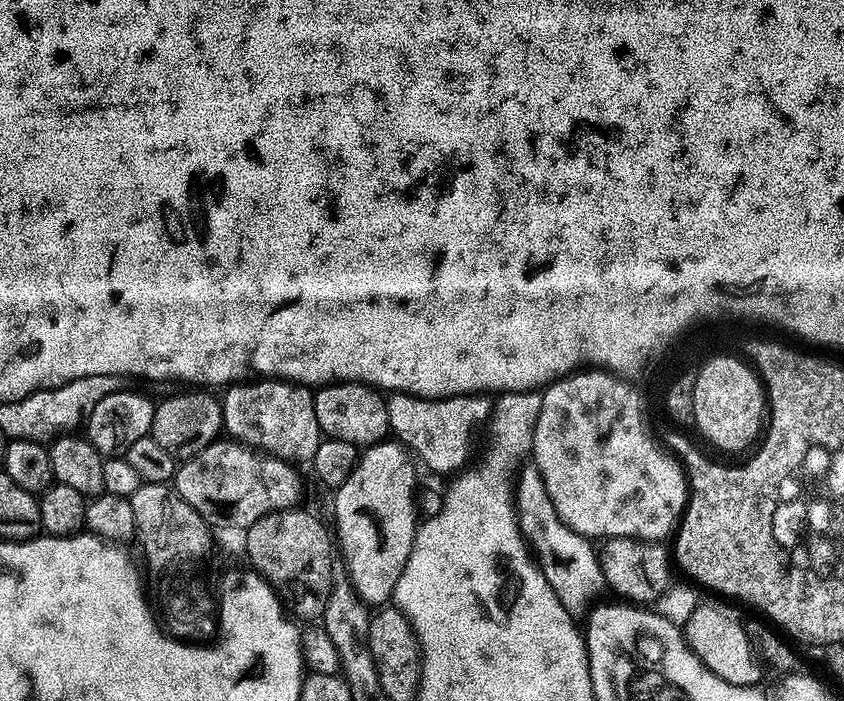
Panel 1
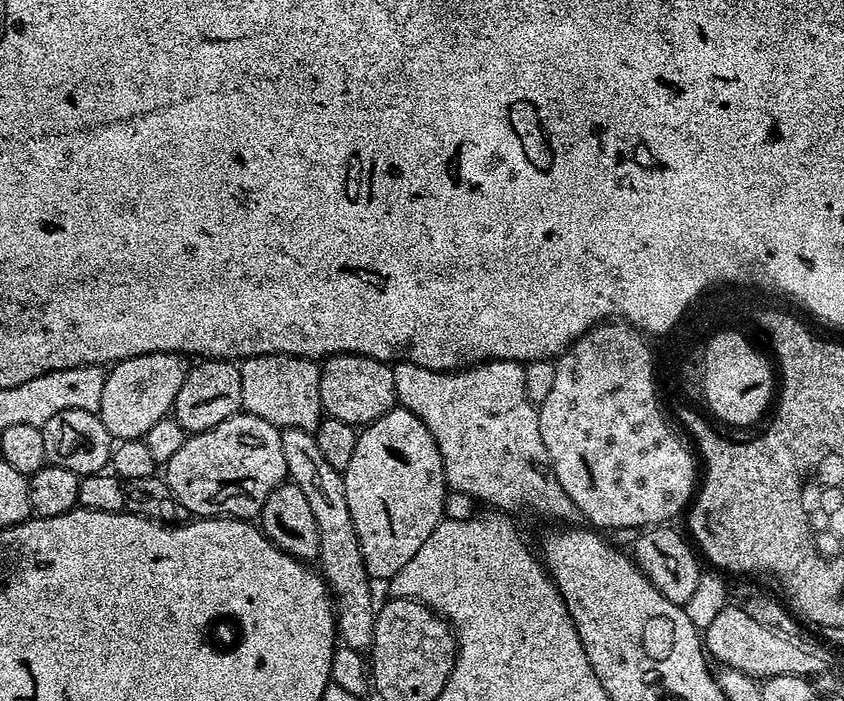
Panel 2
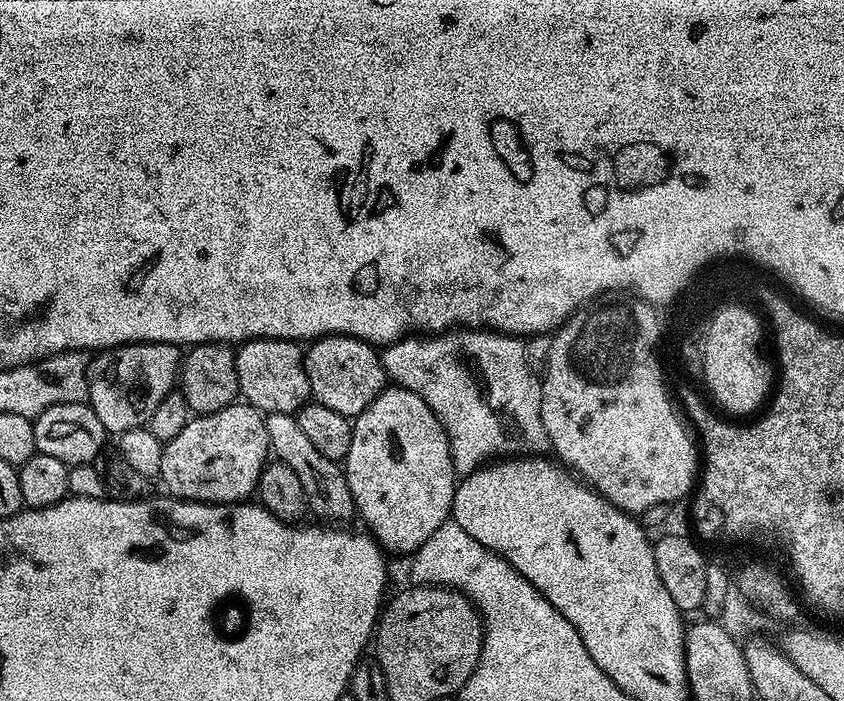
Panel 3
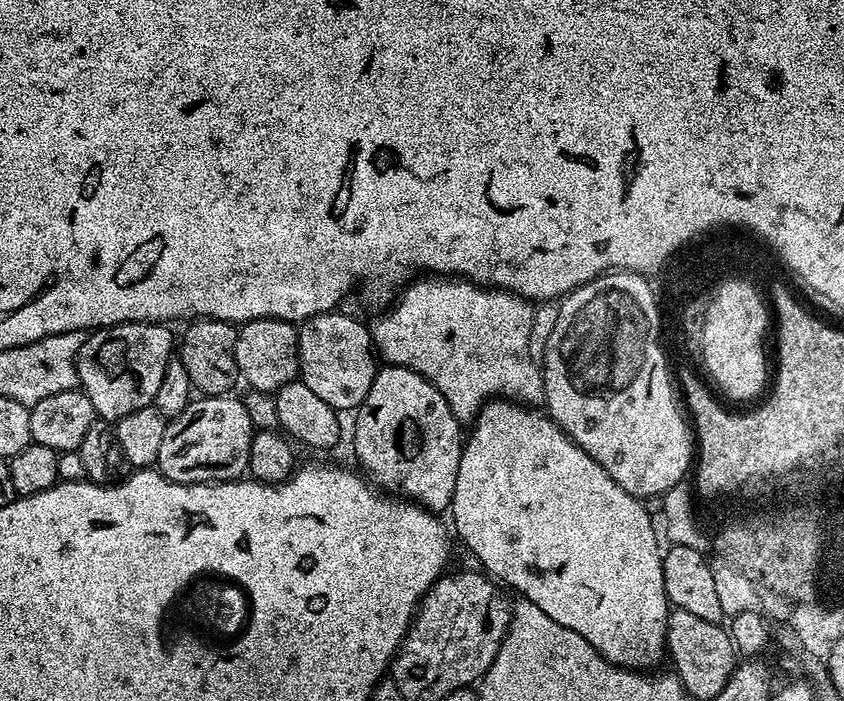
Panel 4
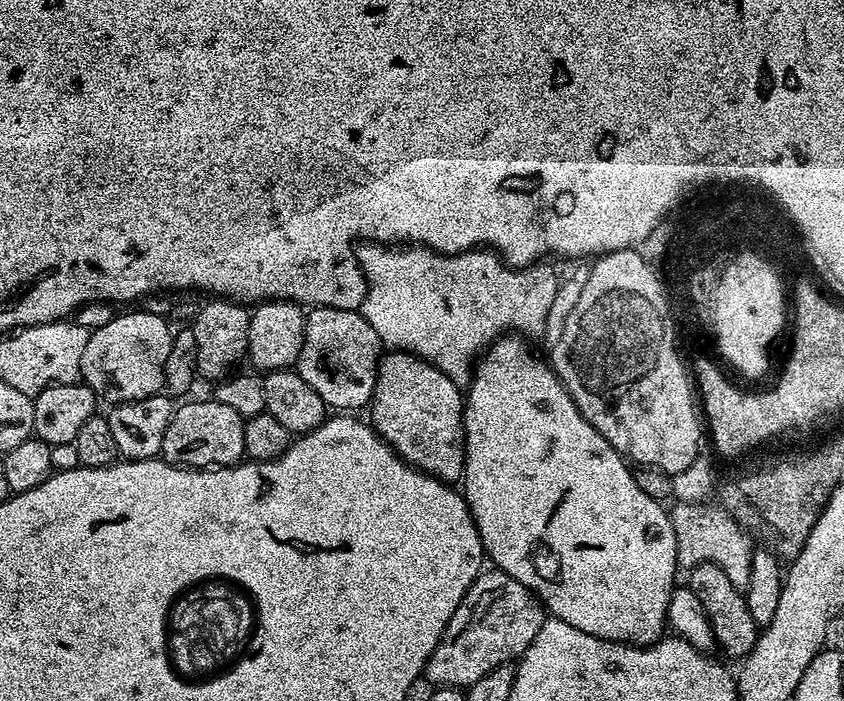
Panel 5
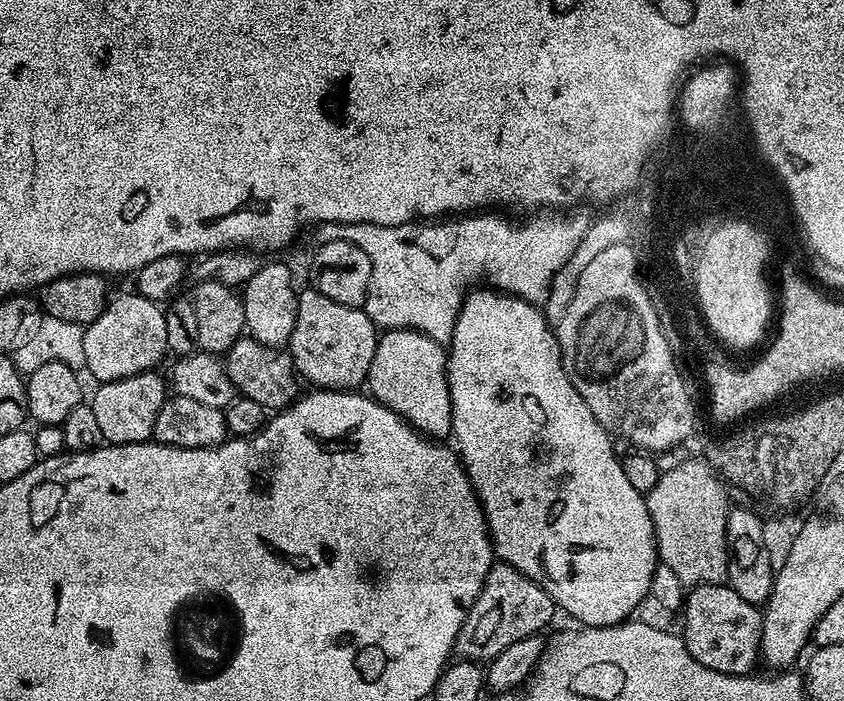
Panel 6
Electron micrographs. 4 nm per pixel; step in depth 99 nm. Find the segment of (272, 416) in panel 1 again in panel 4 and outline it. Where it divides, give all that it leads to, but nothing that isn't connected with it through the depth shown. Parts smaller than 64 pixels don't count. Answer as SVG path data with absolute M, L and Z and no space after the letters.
M262 318L239 325L236 333L236 366L239 375L253 392L275 394L300 374L297 325L290 320Z

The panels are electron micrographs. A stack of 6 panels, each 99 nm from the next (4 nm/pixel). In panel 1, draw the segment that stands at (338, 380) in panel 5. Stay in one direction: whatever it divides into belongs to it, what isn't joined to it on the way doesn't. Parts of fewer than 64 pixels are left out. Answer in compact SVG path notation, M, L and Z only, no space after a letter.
M359 380L333 382L317 387L314 392L314 414L318 414L321 433L330 440L367 446L380 443L390 432L385 393Z

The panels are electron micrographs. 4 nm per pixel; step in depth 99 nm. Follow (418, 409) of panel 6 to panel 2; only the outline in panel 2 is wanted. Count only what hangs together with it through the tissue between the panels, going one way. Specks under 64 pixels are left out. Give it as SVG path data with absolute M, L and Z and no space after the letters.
M399 406L394 407L373 424L363 425L359 429L350 466L342 469L342 475L346 506L350 506L354 534L358 534L358 546L362 550L369 577L376 582L391 581L392 576L398 574L398 570L402 570L402 566L406 566L406 562L410 562L414 554L418 554L422 542L426 542L426 538L430 538L440 521L445 519L444 467L436 443L414 413Z

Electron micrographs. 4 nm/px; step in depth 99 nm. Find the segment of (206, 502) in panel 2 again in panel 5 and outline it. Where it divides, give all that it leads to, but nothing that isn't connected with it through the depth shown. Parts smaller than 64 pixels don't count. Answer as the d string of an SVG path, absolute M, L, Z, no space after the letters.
M214 398L192 400L173 411L162 438L160 456L169 464L179 464L186 468L227 468L241 463L244 451L245 417Z

